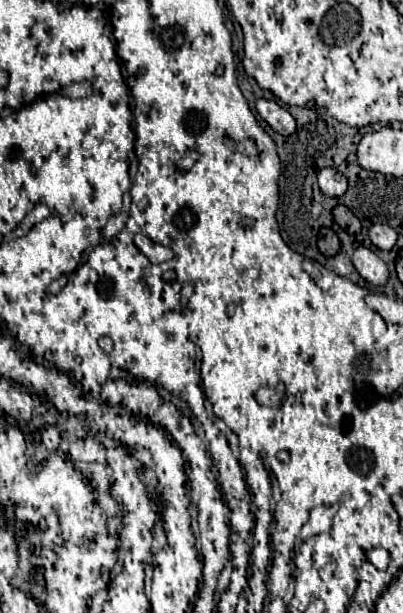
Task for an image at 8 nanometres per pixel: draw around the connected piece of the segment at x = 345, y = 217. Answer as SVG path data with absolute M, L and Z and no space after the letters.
M335 206L333 208L333 218L335 218L335 224L339 224L347 234L357 234L361 230L361 222L345 206Z

